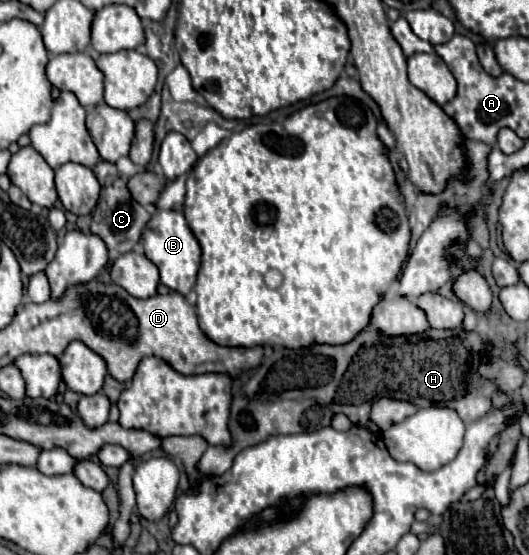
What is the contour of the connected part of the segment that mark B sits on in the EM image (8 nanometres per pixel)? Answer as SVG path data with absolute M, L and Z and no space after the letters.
M164 210L154 214L144 230L144 254L158 266L160 282L164 286L184 296L194 288L200 270L200 244L194 238L192 230L188 228L184 214L176 210Z

